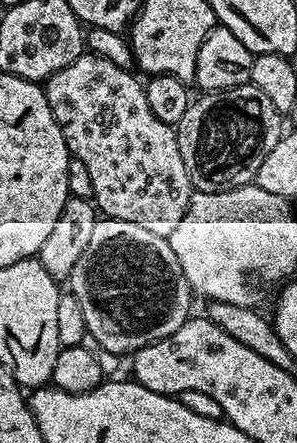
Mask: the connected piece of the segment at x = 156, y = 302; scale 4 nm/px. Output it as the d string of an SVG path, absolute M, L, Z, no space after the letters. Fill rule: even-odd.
M103 216L97 217L94 224L94 232L90 235L90 240L86 244L86 252L82 252L78 264L74 264L74 272L70 279L70 293L78 300L78 304L82 308L82 312L86 316L86 328L90 335L91 341L96 341L95 345L101 351L109 350L112 354L131 355L133 352L140 350L146 344L162 340L166 336L170 336L170 332L178 332L178 328L182 328L182 324L188 321L192 310L192 298L194 299L194 291L192 285L186 280L186 276L182 272L182 264L178 264L178 256L174 256L174 248L170 248L167 238L158 236L155 232L150 232L147 228L141 228L138 224L130 224L130 220L114 220Z

